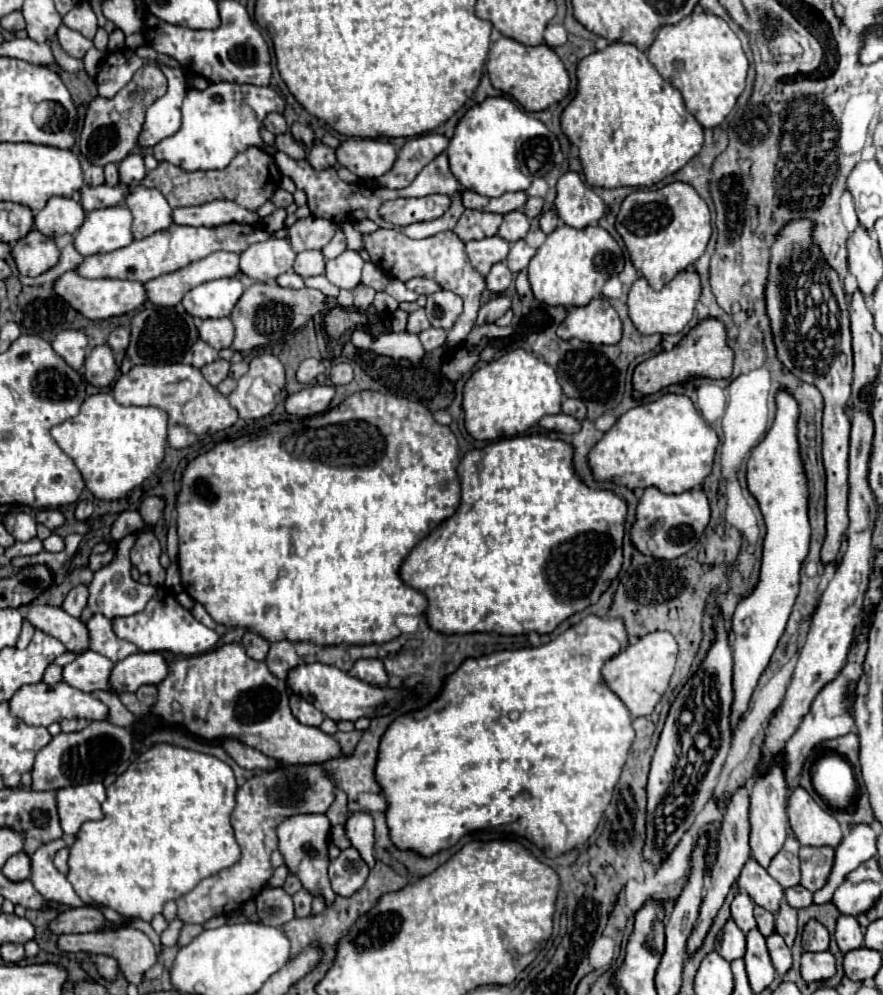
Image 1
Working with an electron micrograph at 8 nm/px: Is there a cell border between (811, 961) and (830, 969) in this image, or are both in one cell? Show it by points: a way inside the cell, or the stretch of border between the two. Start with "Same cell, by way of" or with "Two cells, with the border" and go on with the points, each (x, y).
Same cell, by way of (818, 968)

